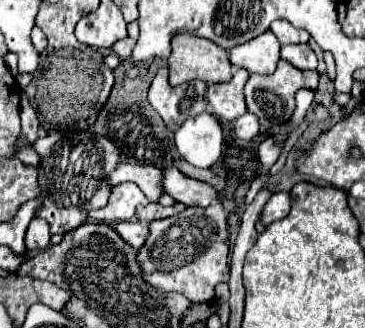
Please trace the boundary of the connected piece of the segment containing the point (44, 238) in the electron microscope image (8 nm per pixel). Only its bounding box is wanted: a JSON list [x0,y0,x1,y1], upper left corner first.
[26,216,50,252]

